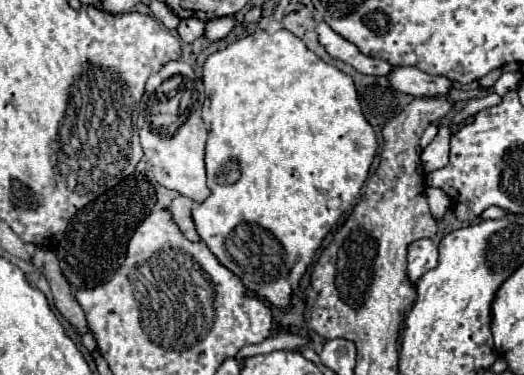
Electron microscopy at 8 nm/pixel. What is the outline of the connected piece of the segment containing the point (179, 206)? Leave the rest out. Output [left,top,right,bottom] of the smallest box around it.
[167,196,199,242]

